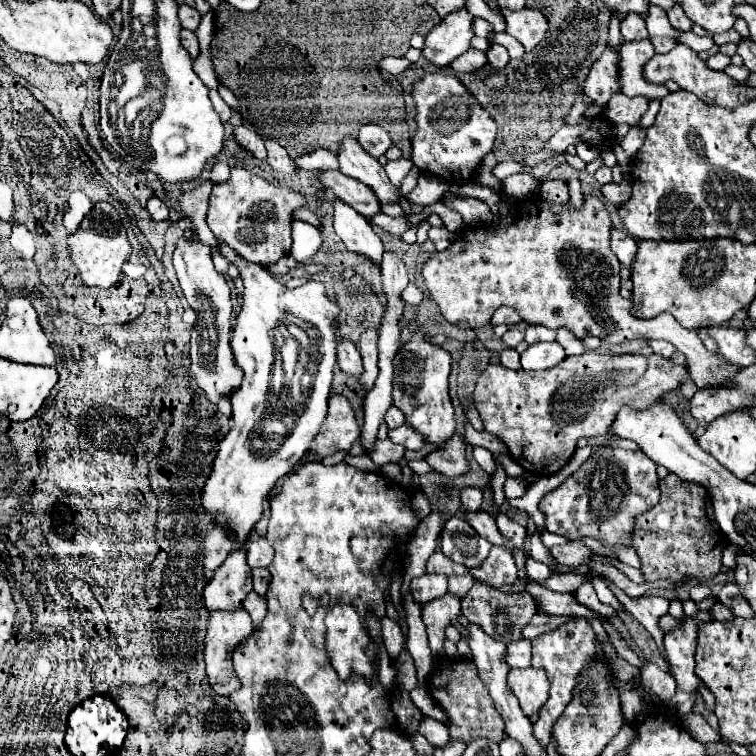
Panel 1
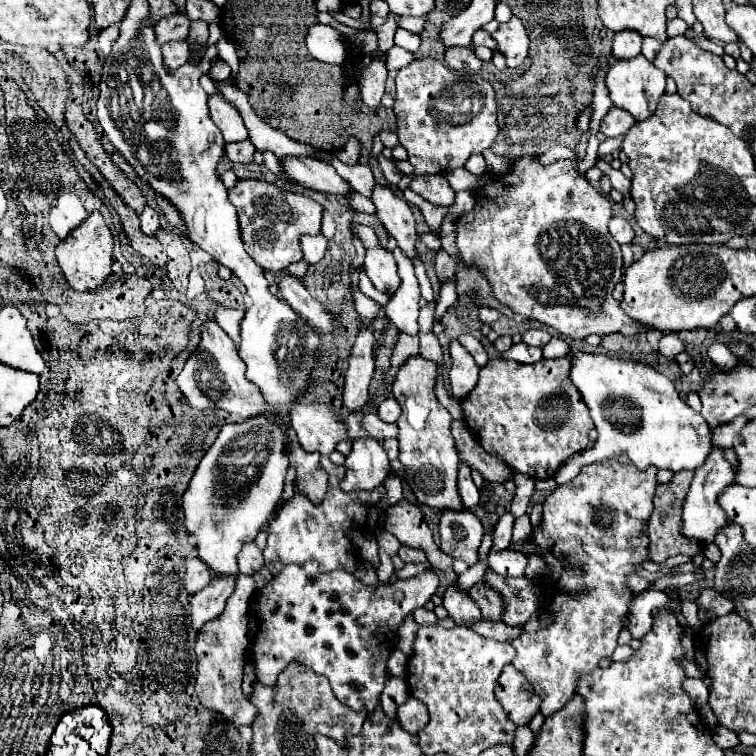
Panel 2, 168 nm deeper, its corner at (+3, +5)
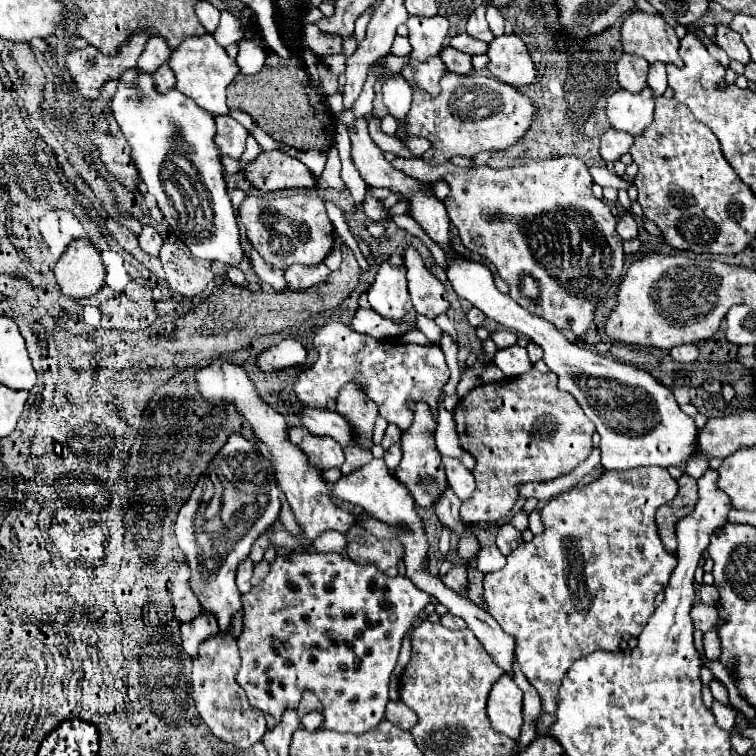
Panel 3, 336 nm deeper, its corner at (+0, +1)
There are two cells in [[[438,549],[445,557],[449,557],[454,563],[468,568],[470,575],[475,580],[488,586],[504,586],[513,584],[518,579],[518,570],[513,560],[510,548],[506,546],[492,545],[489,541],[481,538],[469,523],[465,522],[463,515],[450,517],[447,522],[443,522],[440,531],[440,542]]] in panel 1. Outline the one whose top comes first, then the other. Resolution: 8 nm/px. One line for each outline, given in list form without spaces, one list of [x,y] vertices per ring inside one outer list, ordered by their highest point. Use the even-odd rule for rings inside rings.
[[[463,515],[450,517],[447,522],[443,522],[442,530],[440,531],[440,542],[438,549],[441,550],[445,557],[449,557],[454,563],[465,566],[465,568],[477,568],[481,563],[485,562],[489,556],[492,543],[481,538],[469,523],[465,522]]]
[[[492,545],[489,556],[477,568],[468,568],[475,580],[488,586],[513,584],[518,579],[518,570],[510,548]]]

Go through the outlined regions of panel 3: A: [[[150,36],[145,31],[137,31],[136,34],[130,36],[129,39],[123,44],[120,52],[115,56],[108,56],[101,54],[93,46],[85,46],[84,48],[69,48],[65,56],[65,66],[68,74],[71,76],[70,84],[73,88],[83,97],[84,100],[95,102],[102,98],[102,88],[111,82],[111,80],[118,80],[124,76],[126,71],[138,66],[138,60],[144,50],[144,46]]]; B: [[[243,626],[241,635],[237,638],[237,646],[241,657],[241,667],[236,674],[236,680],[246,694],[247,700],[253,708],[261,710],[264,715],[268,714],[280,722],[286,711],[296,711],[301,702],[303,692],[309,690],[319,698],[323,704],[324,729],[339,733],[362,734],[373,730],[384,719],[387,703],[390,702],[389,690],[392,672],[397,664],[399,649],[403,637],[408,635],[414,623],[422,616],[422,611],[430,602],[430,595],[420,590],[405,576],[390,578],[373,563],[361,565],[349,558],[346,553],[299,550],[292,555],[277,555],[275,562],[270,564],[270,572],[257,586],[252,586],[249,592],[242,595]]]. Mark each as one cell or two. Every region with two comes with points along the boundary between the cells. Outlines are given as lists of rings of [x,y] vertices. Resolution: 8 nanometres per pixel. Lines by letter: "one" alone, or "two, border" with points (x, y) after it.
A: one
B: one

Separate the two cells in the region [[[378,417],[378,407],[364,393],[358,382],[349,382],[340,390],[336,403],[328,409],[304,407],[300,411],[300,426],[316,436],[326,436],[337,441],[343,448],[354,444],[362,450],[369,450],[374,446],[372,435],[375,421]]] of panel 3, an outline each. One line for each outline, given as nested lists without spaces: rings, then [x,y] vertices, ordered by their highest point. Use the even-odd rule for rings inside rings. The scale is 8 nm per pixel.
[[[352,381],[344,386],[332,407],[346,418],[352,427],[354,445],[371,451],[374,446],[372,435],[378,417],[378,407],[369,400],[358,382]]]
[[[333,407],[328,409],[302,408],[300,426],[313,435],[333,438],[343,448],[354,444],[352,427],[349,426],[346,418],[334,411]]]

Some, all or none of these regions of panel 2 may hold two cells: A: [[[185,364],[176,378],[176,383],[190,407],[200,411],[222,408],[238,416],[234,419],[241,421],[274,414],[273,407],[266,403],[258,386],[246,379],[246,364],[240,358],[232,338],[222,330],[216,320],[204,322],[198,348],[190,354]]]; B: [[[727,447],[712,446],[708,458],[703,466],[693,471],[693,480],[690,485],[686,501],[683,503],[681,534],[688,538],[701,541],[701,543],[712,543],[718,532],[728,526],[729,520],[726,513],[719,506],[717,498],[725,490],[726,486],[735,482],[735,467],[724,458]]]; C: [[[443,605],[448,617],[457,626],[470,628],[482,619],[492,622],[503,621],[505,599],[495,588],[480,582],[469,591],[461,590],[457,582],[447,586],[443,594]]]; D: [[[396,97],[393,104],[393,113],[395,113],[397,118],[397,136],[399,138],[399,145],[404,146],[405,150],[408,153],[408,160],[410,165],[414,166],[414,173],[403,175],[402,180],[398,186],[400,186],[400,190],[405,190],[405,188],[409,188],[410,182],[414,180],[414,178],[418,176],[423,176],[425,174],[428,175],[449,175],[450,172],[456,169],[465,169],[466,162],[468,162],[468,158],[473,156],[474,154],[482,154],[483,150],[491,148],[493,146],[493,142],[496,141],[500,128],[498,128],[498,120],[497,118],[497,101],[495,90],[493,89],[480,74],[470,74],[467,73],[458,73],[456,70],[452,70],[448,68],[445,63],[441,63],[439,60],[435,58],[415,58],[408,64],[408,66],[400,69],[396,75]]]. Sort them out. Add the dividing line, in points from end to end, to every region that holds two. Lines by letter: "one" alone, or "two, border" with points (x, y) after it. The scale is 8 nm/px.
A: one
B: one
C: two, border (467, 591), (468, 596), (483, 618)
D: one

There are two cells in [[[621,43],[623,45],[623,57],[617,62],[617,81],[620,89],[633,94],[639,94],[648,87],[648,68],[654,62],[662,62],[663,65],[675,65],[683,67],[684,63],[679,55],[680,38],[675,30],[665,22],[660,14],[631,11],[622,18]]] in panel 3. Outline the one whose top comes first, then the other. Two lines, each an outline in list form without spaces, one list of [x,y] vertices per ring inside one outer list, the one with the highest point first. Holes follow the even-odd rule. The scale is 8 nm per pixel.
[[[636,10],[631,11],[622,19],[624,21],[620,33],[625,54],[643,58],[648,64],[662,62],[663,65],[684,66],[682,58],[679,55],[680,38],[675,34],[675,30],[665,22],[662,15]]]
[[[623,53],[617,62],[617,81],[620,89],[639,94],[648,87],[647,77],[650,64],[643,58]]]

